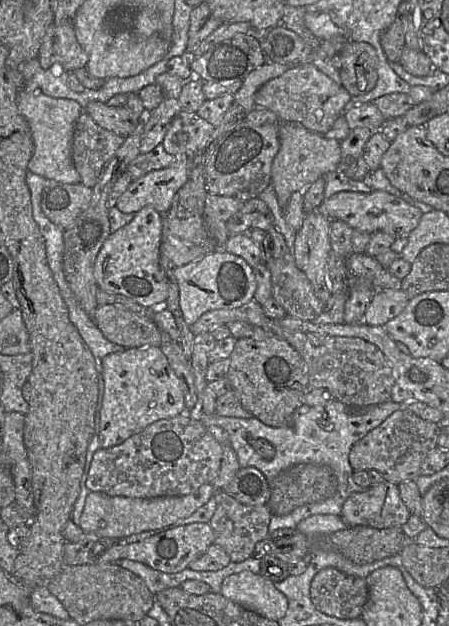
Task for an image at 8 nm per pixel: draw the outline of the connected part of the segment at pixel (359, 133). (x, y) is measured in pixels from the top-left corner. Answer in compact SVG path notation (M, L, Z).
M356 128L340 142L341 161L338 170L348 178L363 181L370 174L371 171L363 158L363 150L373 133L374 131L368 128Z

